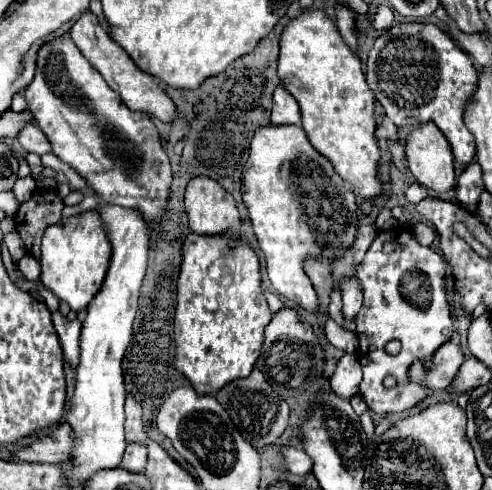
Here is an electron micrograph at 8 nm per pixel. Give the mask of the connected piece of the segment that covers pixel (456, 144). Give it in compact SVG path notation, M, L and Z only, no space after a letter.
M402 23L380 35L370 49L366 81L376 99L384 105L386 117L396 125L418 127L422 123L436 123L436 127L450 141L454 159L468 165L474 157L474 137L464 127L462 109L464 95L472 91L476 69L468 53L464 53L444 31L432 23Z

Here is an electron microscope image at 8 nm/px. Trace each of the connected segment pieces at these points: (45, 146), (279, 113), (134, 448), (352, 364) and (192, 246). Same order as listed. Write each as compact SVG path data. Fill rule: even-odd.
M26 123L20 133L18 133L18 141L24 147L24 151L28 153L36 153L36 155L44 155L50 151L50 143L44 137L44 133L34 125L34 123Z
M282 85L274 91L272 125L300 125L300 107Z
M131 443L126 447L124 451L124 457L122 457L122 463L120 467L126 467L130 471L136 471L136 473L142 473L144 467L147 464L147 450L144 445L140 443Z
M344 353L344 357L336 365L334 375L330 377L332 391L336 391L336 395L352 397L358 393L360 381L362 381L362 367L358 363L356 353Z
M190 233L184 243L182 243L182 265L180 265L180 275L178 275L178 297L176 297L176 319L174 319L174 339L176 339L176 359L174 359L174 365L178 371L182 371L188 381L194 385L196 391L200 391L202 395L210 395L210 393L216 393L220 387L224 387L226 383L230 383L232 379L240 379L240 377L246 377L250 375L258 355L260 355L260 347L262 347L262 341L264 341L264 327L270 323L272 319L272 313L268 309L268 303L264 299L264 293L262 293L262 279L260 279L260 261L258 261L258 255L256 251L252 249L250 243L246 241L238 241L234 247L230 245L230 239L232 235L198 235L198 233Z

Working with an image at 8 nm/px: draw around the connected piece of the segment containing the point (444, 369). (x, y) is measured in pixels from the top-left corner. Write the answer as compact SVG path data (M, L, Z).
M448 341L432 357L432 365L426 365L424 361L414 361L408 369L408 377L414 383L422 383L422 387L428 387L430 391L445 390L460 369L462 347Z

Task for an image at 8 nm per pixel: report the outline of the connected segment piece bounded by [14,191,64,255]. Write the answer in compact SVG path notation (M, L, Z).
M38 191L32 195L30 201L18 207L18 213L14 217L16 231L20 233L28 253L38 255L42 235L48 225L60 221L62 207L64 201L52 191Z

